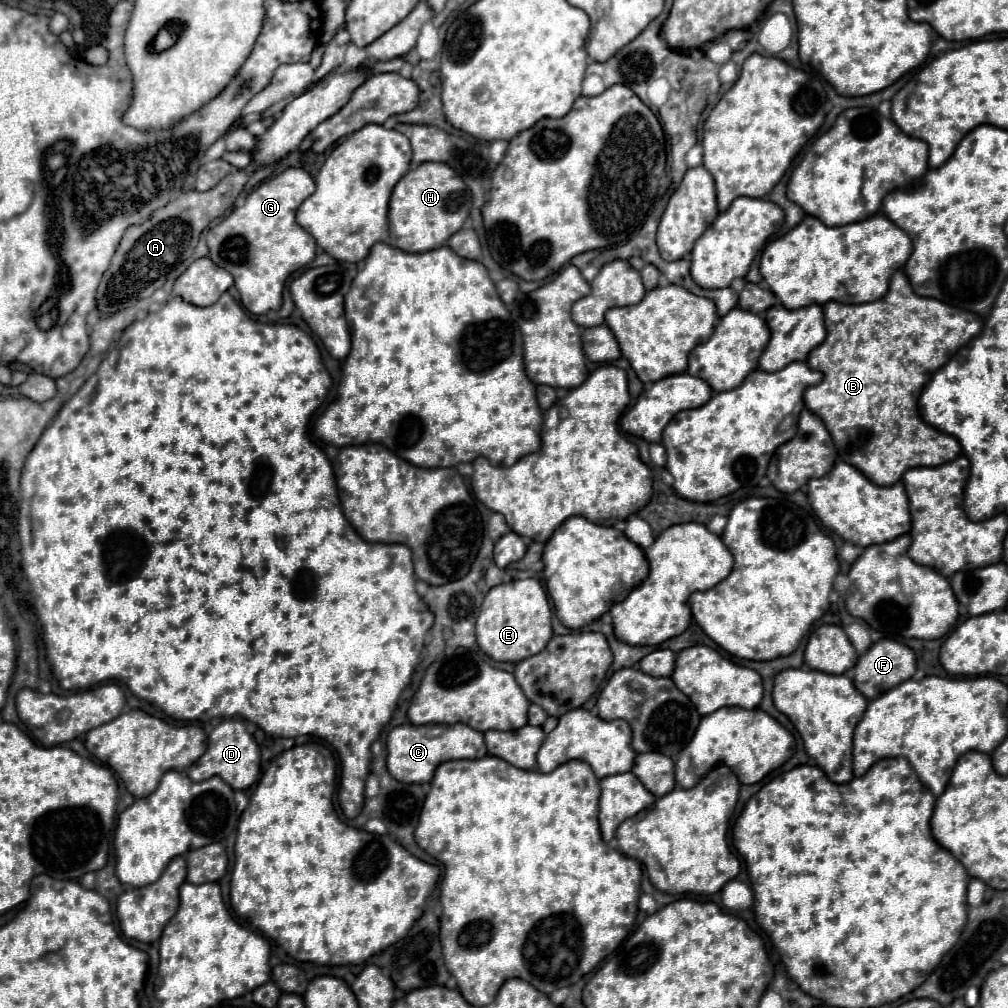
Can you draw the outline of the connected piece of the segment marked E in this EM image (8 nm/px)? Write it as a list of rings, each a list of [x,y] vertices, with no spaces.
[[[536,579],[510,581],[496,585],[484,597],[478,621],[476,621],[476,641],[480,649],[494,661],[518,663],[534,653],[540,653],[552,637],[550,625],[550,605],[544,587]]]

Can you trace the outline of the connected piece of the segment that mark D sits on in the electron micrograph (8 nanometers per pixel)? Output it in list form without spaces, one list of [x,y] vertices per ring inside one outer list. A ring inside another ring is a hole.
[[[228,719],[228,721],[222,721],[218,727],[214,727],[214,731],[208,737],[206,753],[186,773],[192,781],[204,781],[204,779],[218,775],[234,791],[250,789],[260,777],[260,749],[256,745],[254,737],[246,731],[244,721]]]

